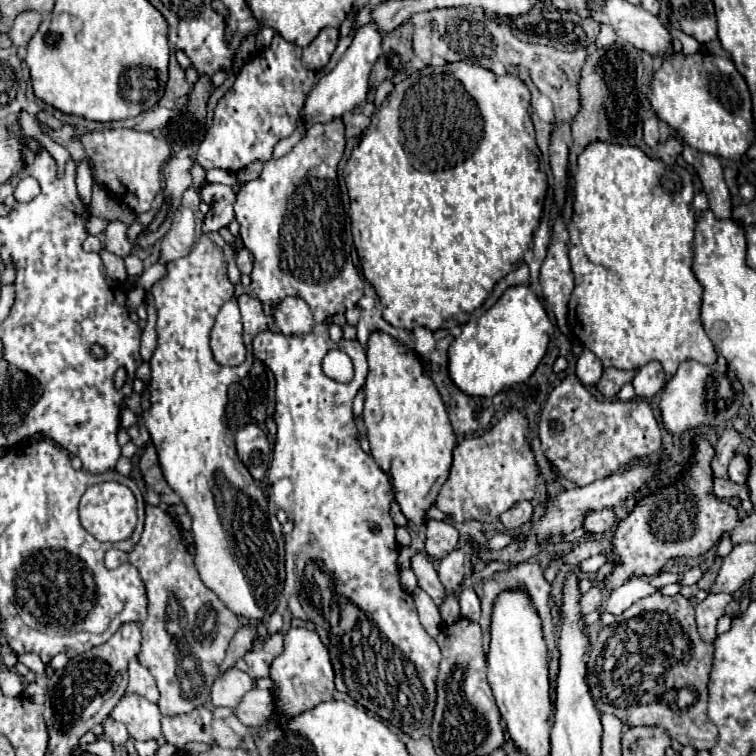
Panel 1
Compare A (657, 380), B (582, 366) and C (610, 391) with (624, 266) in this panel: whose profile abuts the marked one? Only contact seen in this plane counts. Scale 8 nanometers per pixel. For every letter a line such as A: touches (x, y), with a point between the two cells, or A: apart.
A: touches (660, 365)
B: touches (595, 356)
C: touches (620, 368)

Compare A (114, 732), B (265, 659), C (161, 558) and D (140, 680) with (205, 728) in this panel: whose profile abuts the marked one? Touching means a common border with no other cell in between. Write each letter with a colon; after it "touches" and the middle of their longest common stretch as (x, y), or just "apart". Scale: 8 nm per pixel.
A: apart
B: apart
C: touches (185, 714)
D: apart

